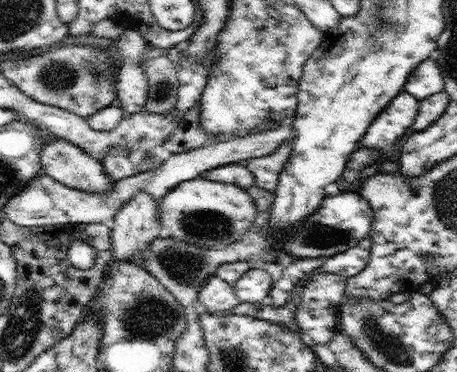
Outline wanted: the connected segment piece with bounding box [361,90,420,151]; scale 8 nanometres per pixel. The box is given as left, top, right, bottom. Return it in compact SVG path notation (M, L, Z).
M402 90L370 124L361 146L383 151L391 148L396 140L406 134L406 130L412 128L419 108L420 100Z

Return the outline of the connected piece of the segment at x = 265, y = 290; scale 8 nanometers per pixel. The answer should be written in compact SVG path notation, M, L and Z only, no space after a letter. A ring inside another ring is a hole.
M250 267L235 283L235 294L241 302L260 303L269 296L273 284L266 270Z

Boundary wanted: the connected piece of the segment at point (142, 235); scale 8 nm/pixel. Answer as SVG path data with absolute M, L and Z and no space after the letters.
M138 191L122 205L111 229L112 260L130 261L134 252L144 254L160 234L159 201L146 191Z

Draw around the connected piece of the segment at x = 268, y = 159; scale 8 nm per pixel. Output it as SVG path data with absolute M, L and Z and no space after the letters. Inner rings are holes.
M284 143L278 146L274 153L242 161L242 164L248 168L249 172L254 174L256 186L270 192L276 190L282 167L284 167L288 155L292 153L292 147L291 143Z

